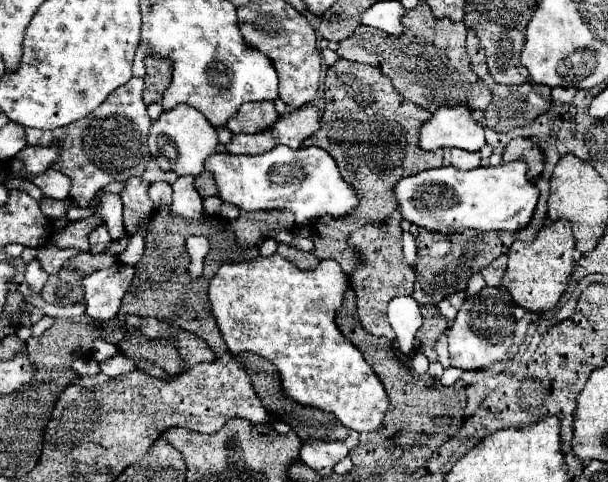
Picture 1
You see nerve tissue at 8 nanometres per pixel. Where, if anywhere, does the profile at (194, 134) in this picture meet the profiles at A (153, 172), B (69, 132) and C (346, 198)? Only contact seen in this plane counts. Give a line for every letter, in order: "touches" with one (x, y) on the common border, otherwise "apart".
A: touches (163, 169)
B: touches (147, 139)
C: touches (209, 157)

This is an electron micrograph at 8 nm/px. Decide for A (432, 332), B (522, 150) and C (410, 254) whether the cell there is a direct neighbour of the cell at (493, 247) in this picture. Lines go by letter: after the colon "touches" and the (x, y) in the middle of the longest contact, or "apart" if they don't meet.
A: touches (429, 304)
B: apart
C: touches (417, 252)

